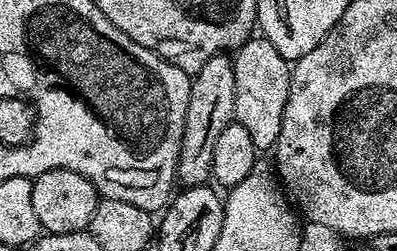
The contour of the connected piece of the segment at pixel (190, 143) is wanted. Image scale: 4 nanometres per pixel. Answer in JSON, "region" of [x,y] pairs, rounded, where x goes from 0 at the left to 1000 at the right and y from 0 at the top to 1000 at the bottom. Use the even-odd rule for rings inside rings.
{"region":[[[554,215],[526,231],[506,279],[481,303],[476,359],[476,438],[466,438],[466,518],[456,558],[451,618],[448,729],[461,741],[521,733],[531,717],[537,594],[547,546],[584,494],[592,470],[592,347],[587,331],[589,235]]]}

